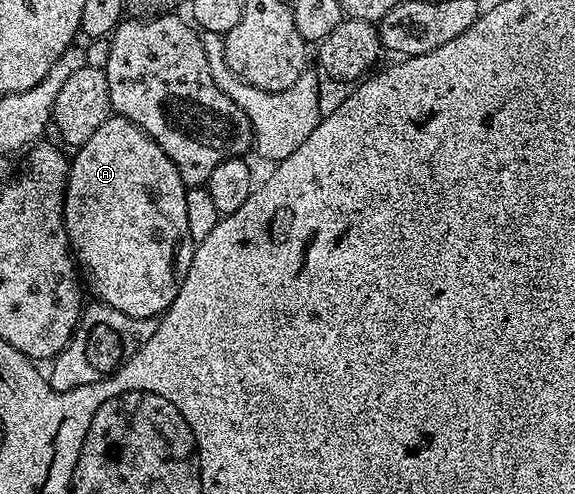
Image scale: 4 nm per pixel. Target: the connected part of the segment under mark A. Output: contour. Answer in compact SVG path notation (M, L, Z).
M105 123L89 135L83 144L74 150L71 158L71 182L67 192L67 232L73 242L73 253L79 256L91 285L100 302L104 305L112 305L121 311L133 311L134 313L155 313L166 305L167 300L177 291L181 279L191 262L193 243L187 238L185 231L185 207L183 206L184 189L177 183L169 163L165 161L158 150L154 149L142 137L136 135L125 124Z

